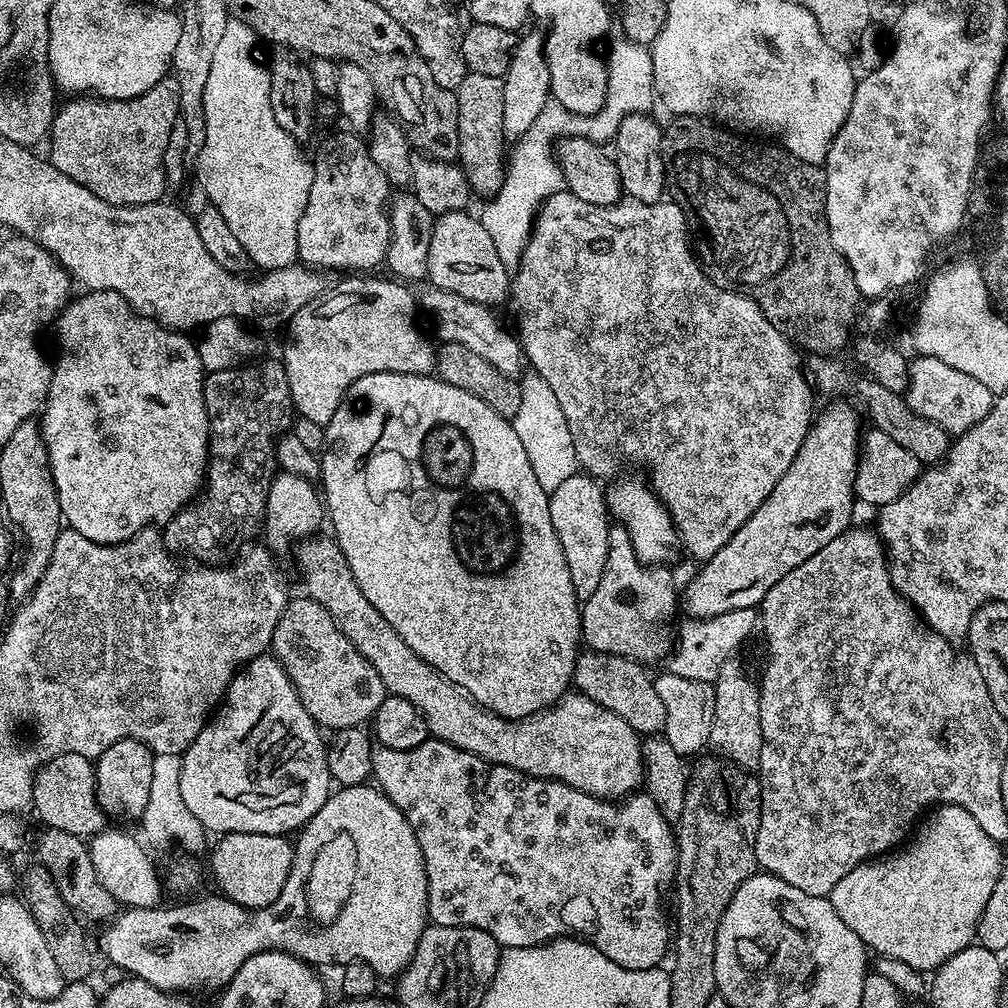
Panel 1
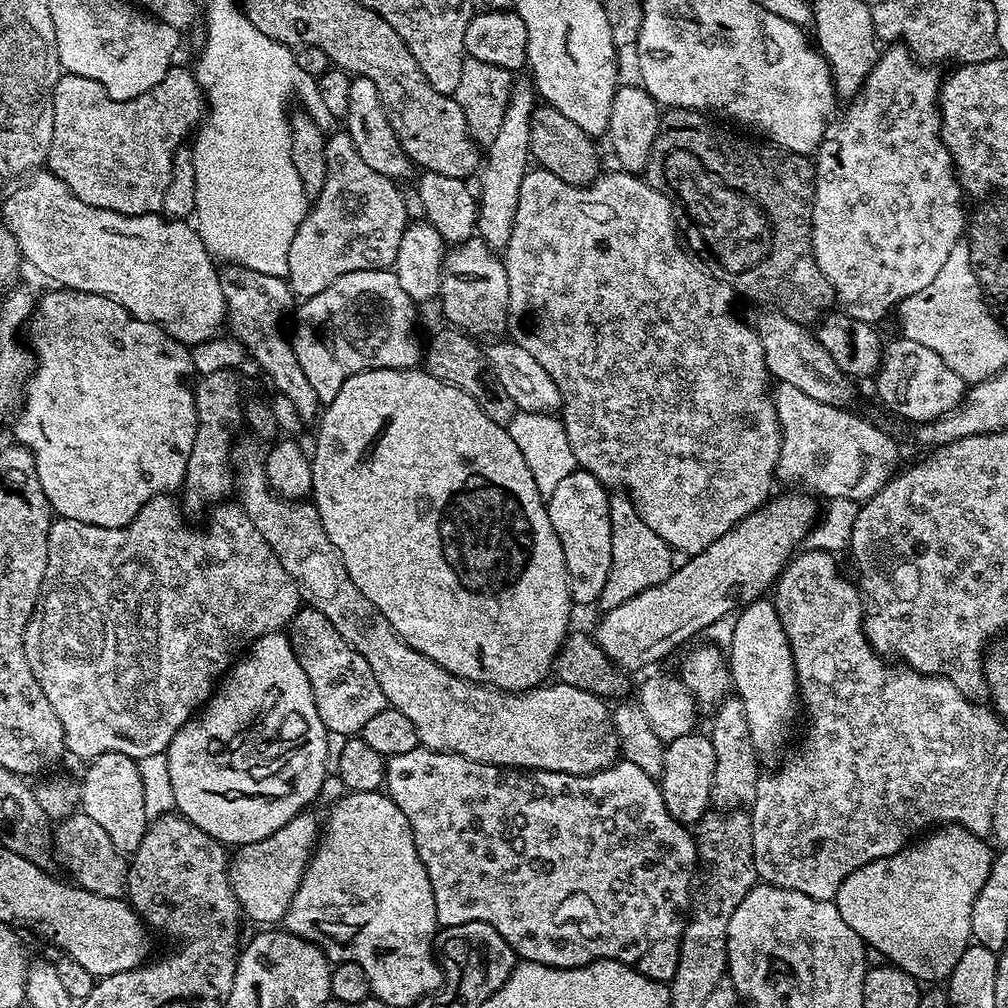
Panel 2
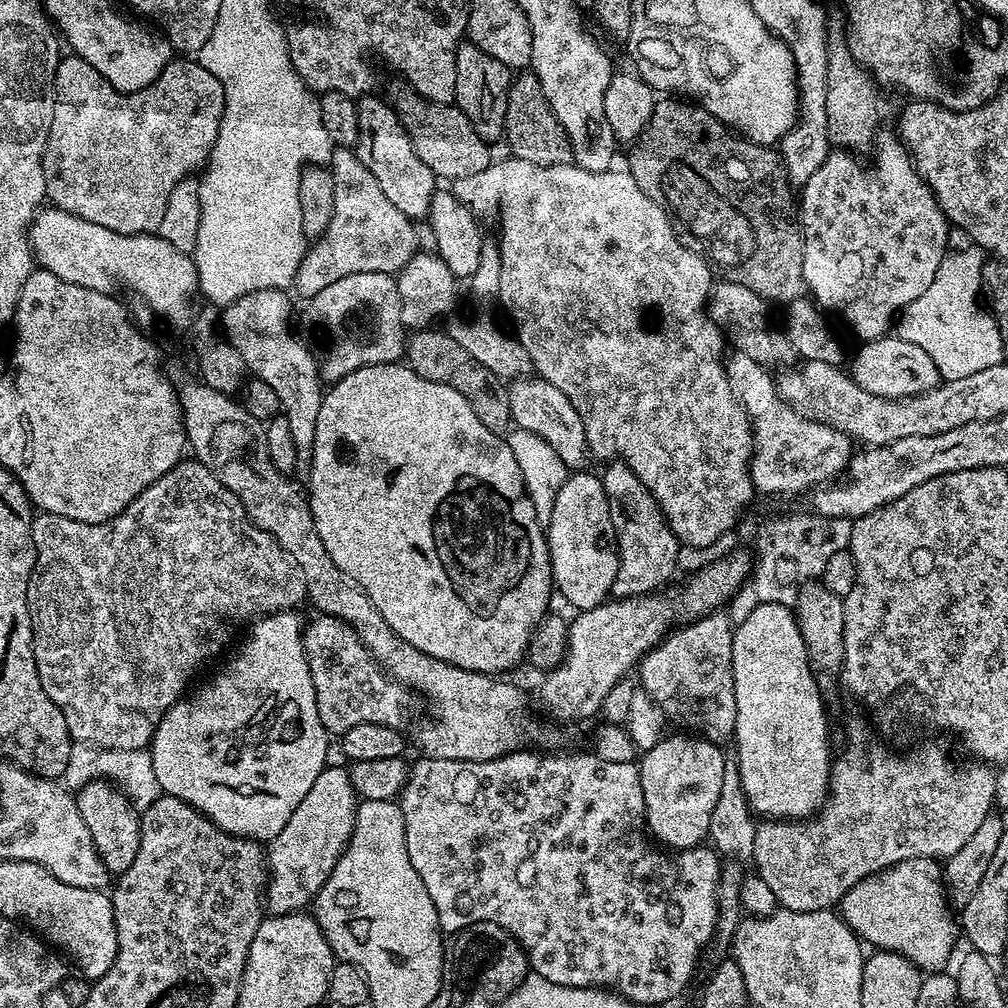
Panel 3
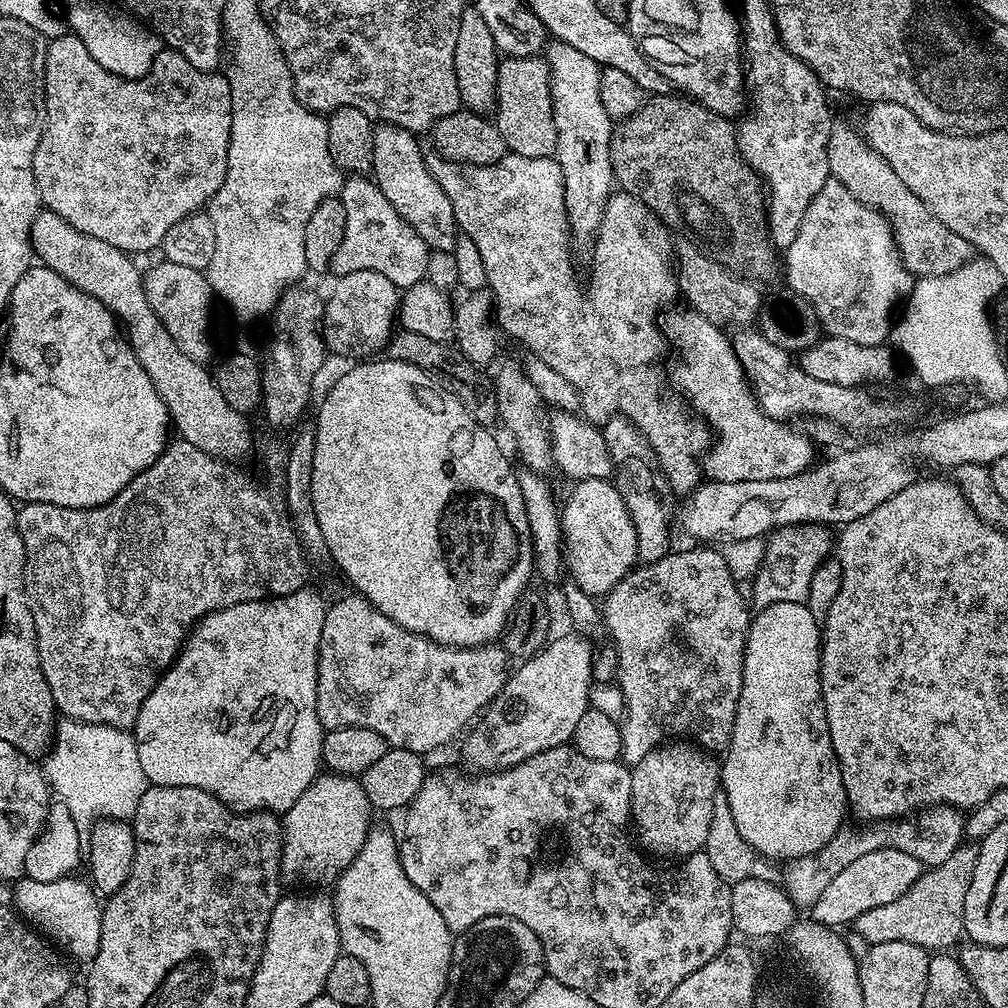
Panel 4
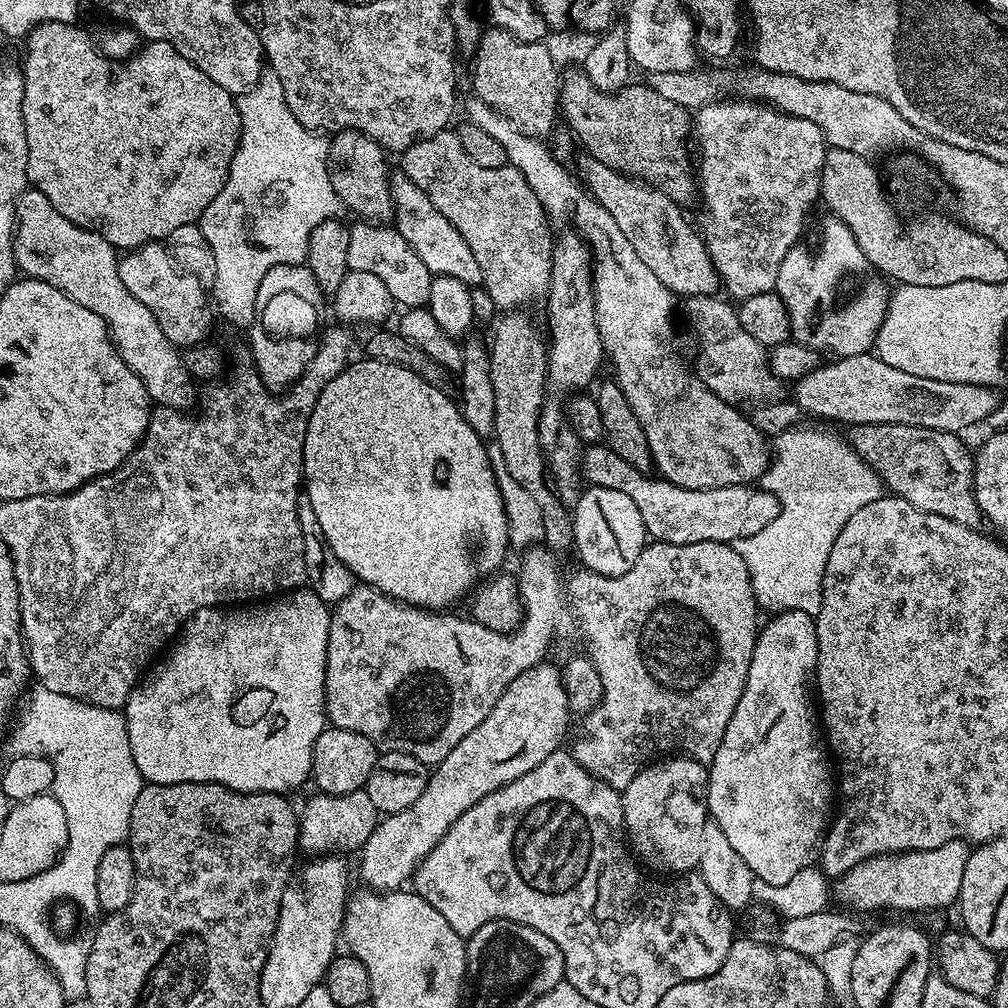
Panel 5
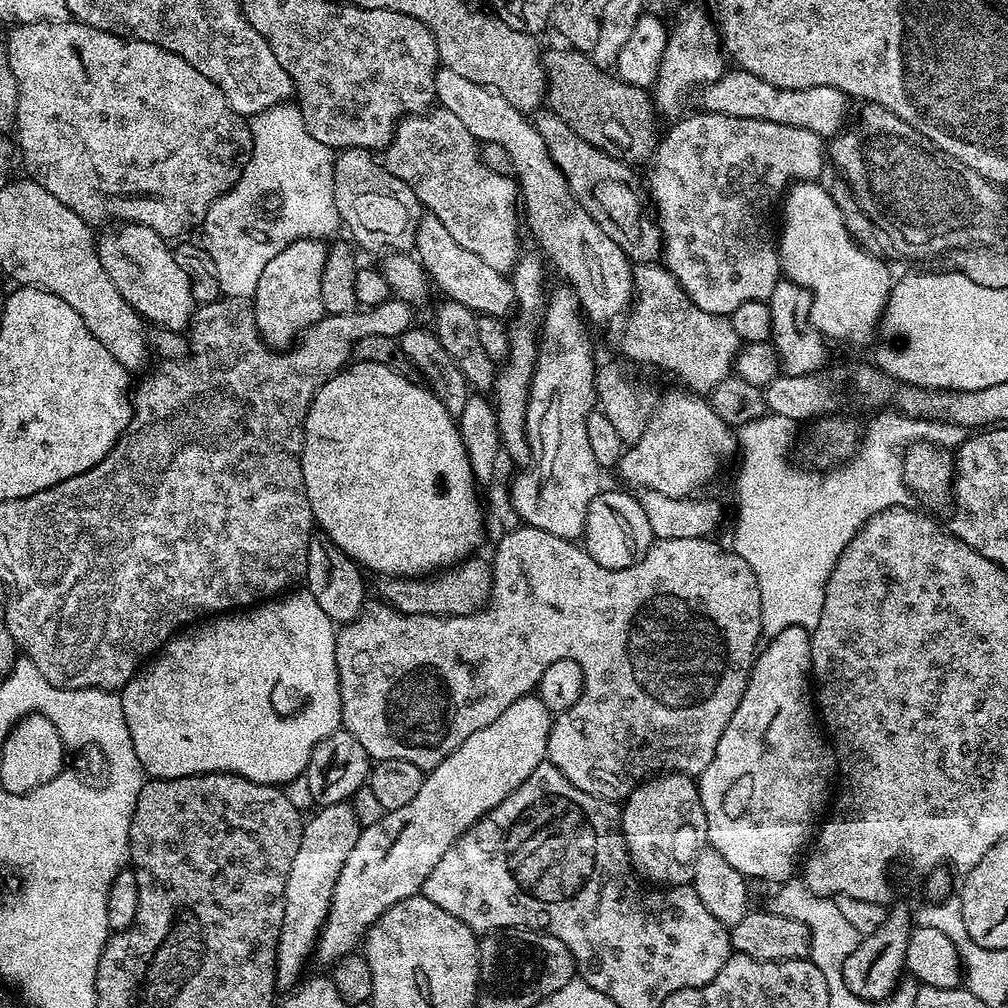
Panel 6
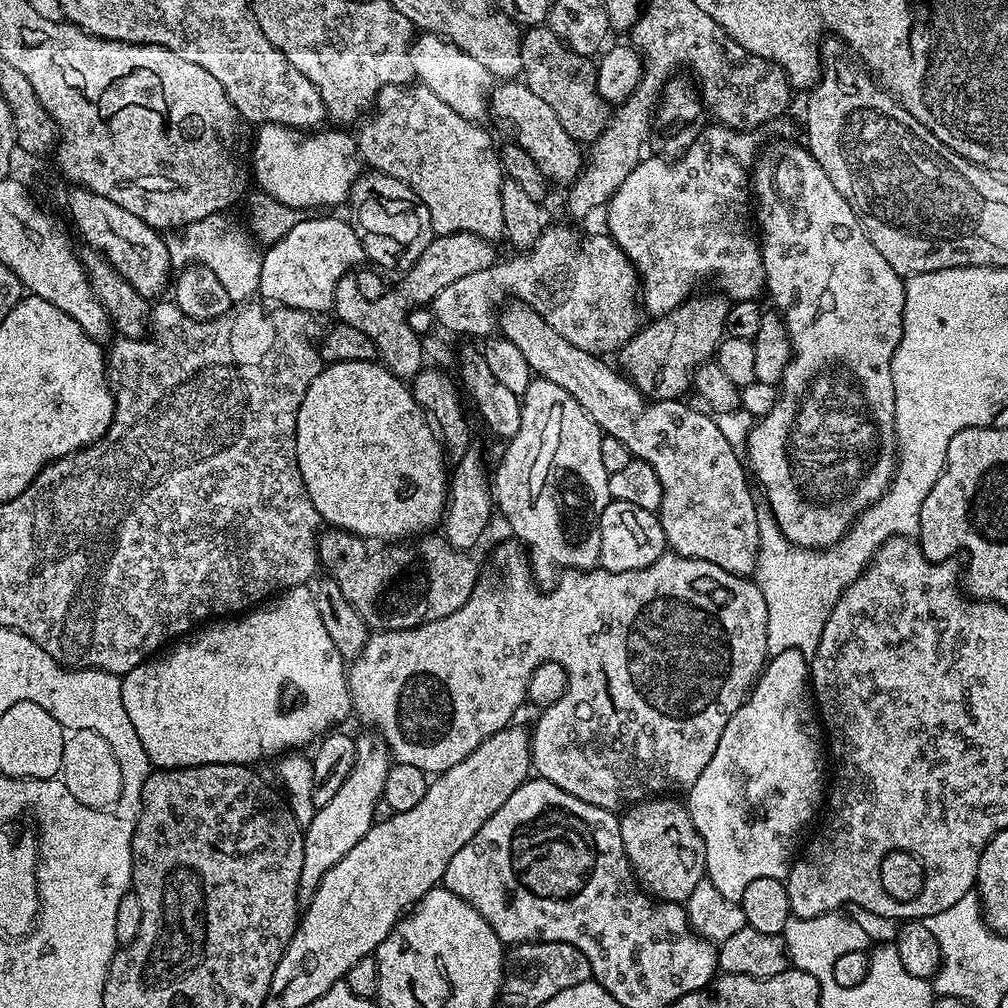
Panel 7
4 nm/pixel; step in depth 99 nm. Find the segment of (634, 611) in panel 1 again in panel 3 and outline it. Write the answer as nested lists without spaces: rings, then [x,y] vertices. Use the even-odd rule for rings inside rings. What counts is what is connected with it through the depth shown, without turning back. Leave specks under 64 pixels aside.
[[[617,458],[602,472],[604,493],[610,506],[610,522],[614,522],[616,547],[620,549],[618,574],[614,578],[611,595],[616,598],[642,596],[649,590],[660,590],[671,576],[677,575],[676,563],[680,541],[664,520],[658,502],[646,490],[644,483],[630,470],[630,466]]]

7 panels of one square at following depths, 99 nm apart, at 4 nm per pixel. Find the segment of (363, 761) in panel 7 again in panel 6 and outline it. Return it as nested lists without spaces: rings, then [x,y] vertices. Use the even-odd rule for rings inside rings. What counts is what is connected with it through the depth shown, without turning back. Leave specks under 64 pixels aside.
[[[348,802],[323,805],[312,817],[307,817],[298,854],[294,854],[290,874],[286,878],[284,921],[276,951],[276,982],[281,989],[295,989],[308,959],[313,959],[316,941],[320,939],[320,932],[330,914],[336,879],[338,874],[342,874],[346,854],[350,854],[354,842],[358,842],[361,831],[356,811]]]

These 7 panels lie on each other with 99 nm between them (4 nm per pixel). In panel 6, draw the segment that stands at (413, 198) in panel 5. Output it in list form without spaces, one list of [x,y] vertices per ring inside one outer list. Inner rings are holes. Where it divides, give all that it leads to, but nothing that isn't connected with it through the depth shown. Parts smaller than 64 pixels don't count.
[[[421,215],[414,256],[427,272],[429,281],[435,287],[437,284],[445,292],[445,297],[457,300],[475,314],[504,318],[508,311],[513,311],[516,295],[511,279],[494,270],[494,266],[482,262],[478,254],[470,254],[470,250],[458,246],[458,242],[454,242],[454,237],[447,232],[446,226],[442,226],[442,222],[438,222],[436,216]]]

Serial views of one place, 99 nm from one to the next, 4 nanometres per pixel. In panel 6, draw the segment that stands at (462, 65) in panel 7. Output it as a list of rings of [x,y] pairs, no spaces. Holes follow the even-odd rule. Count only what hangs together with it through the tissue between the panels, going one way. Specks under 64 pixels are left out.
[[[441,67],[437,71],[436,98],[439,107],[450,110],[450,114],[457,116],[462,121],[462,126],[466,126],[466,130],[470,130],[470,134],[478,142],[498,142],[498,146],[502,146],[506,154],[510,154],[510,162],[514,162],[514,179],[522,197],[522,212],[526,217],[527,229],[529,226],[536,235],[536,240],[540,243],[539,251],[549,261],[552,259],[556,263],[558,271],[564,272],[565,278],[569,280],[565,281],[580,300],[583,315],[596,324],[608,324],[615,316],[623,317],[634,299],[633,265],[618,246],[618,242],[614,242],[614,238],[610,238],[606,230],[602,230],[602,226],[598,226],[598,222],[594,222],[594,218],[590,218],[588,211],[576,201],[562,170],[554,162],[554,158],[550,158],[550,150],[546,150],[546,142],[542,142],[542,134],[538,134],[535,123],[525,113],[510,106],[510,102],[506,102],[502,94],[498,94],[488,85],[470,82],[470,78],[462,78],[462,74],[449,68]]]

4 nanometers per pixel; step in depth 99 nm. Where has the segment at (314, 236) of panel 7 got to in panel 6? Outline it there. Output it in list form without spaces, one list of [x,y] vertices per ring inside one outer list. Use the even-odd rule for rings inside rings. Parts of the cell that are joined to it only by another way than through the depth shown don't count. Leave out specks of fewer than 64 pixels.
[[[299,240],[286,246],[286,250],[282,250],[282,254],[277,254],[266,266],[266,270],[262,270],[262,278],[258,278],[254,297],[254,311],[260,338],[265,340],[270,348],[284,350],[295,345],[298,337],[307,328],[311,328],[325,316],[322,306],[322,274],[326,266],[327,253],[328,248],[324,240]]]

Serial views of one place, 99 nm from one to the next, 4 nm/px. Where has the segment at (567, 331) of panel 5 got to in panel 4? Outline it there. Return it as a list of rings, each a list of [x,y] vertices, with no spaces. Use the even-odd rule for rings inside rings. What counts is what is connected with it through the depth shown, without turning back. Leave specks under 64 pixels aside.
[[[559,42],[547,45],[546,59],[552,75],[552,121],[556,127],[554,159],[560,163],[564,179],[564,197],[568,207],[568,226],[573,237],[591,241],[600,231],[604,208],[614,192],[610,162],[610,142],[614,121],[602,106],[600,93],[601,65],[586,54],[578,54]]]

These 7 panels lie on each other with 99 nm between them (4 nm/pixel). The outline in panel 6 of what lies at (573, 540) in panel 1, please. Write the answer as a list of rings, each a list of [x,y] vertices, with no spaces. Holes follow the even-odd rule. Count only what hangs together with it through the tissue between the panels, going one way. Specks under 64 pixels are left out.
[[[602,490],[590,502],[582,544],[594,562],[607,568],[629,568],[642,559],[653,542],[650,518],[646,518],[646,510],[635,495]]]

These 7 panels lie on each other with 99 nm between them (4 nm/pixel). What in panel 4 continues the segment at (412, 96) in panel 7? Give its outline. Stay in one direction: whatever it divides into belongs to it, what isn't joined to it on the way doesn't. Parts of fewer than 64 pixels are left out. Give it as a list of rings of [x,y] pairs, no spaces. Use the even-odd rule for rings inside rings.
[[[432,154],[432,156],[429,155],[427,157],[427,162],[430,174],[434,174],[434,182],[438,182],[438,186],[442,186],[442,190],[446,190],[446,198],[450,198],[450,202],[454,206],[454,218],[456,219],[457,229],[465,237],[473,240],[474,245],[478,248],[478,253],[482,256],[482,265],[485,267],[486,278],[488,279],[487,287],[490,289],[494,301],[494,319],[501,333],[508,335],[509,332],[514,339],[525,344],[532,351],[531,355],[535,359],[542,361],[544,366],[550,370],[558,370],[558,374],[562,374],[562,378],[566,378],[566,382],[570,382],[570,386],[574,386],[574,390],[578,390],[580,409],[584,419],[597,426],[603,426],[610,417],[622,415],[630,422],[634,422],[636,429],[644,435],[644,441],[648,443],[654,460],[656,456],[657,461],[655,460],[655,463],[658,465],[658,468],[658,463],[660,463],[661,469],[659,468],[659,471],[664,479],[667,480],[669,489],[676,494],[684,491],[684,493],[687,493],[690,486],[697,483],[698,460],[695,460],[695,456],[700,458],[707,453],[712,446],[714,433],[699,415],[693,414],[691,411],[688,411],[689,413],[683,412],[678,405],[671,404],[660,393],[660,376],[656,373],[655,364],[656,359],[663,354],[664,348],[666,352],[666,341],[663,332],[660,330],[658,313],[661,311],[660,303],[667,296],[673,295],[675,297],[677,295],[678,285],[673,261],[670,259],[669,253],[668,256],[664,253],[668,248],[668,236],[656,225],[657,217],[649,212],[648,207],[643,202],[626,191],[620,190],[608,197],[608,205],[604,208],[604,217],[600,223],[600,231],[594,240],[596,253],[592,256],[592,285],[589,286],[588,292],[583,292],[580,289],[579,282],[576,281],[576,272],[572,269],[572,252],[568,249],[568,240],[570,241],[568,207],[564,197],[564,179],[562,178],[562,170],[558,161],[552,156],[526,158],[525,156],[506,154],[496,164],[459,164],[453,160],[447,160],[445,156]]]

